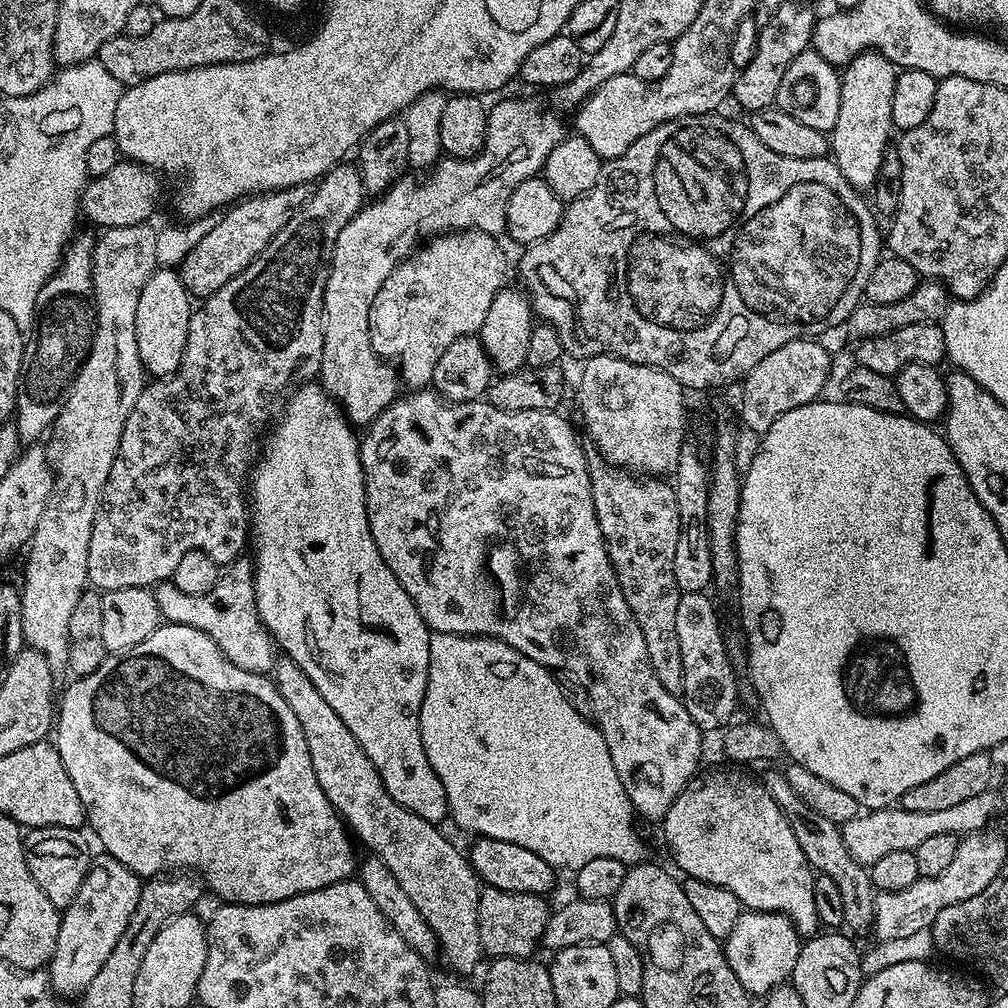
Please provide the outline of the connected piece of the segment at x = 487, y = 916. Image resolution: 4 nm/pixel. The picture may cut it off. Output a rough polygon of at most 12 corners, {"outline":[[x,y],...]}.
{"outline":[[485,887],[478,934],[488,958],[531,957],[547,899]]}

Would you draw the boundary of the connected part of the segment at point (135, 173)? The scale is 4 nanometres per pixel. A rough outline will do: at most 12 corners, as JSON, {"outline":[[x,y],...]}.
{"outline":[[121,158],[80,212],[100,230],[151,221],[161,177]]}

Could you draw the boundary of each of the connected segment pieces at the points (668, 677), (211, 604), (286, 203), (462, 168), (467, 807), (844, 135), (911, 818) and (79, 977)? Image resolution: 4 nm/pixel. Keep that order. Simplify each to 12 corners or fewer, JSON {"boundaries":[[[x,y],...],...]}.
{"boundaries":[[[589,451],[612,569],[658,682],[683,697],[676,489]],[[251,559],[206,594],[161,582],[161,621],[194,626],[234,666],[268,676],[278,648],[258,614]],[[309,185],[252,194],[179,264],[189,297],[213,296],[304,207]],[[538,101],[488,108],[486,142],[401,176],[346,222],[318,380],[353,425],[402,388],[370,306],[440,231],[503,237],[565,135]],[[432,632],[450,820],[557,870],[645,859],[599,728],[493,636]],[[881,52],[843,69],[830,156],[871,189],[894,136],[897,71]],[[990,787],[946,810],[893,806],[842,826],[870,866],[937,834],[983,833],[1003,794]],[[91,861],[46,965],[52,991],[87,990],[138,906],[141,877]]]}

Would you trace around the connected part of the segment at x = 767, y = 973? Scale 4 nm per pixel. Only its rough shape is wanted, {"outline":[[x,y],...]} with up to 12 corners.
{"outline":[[741,911],[724,957],[753,998],[791,981],[802,937],[780,912]]}

